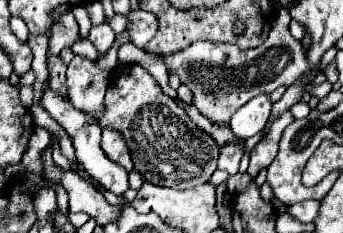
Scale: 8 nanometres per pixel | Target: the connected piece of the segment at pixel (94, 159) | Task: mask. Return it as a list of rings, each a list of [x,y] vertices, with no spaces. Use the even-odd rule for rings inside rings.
[[[48,88],[48,92],[44,92],[40,100],[40,106],[68,132],[68,136],[72,138],[72,144],[74,144],[74,150],[76,150],[76,160],[86,168],[86,172],[96,178],[106,190],[114,192],[116,196],[124,198],[124,192],[128,190],[128,172],[120,166],[120,164],[114,164],[112,160],[108,160],[100,148],[100,132],[102,128],[98,124],[94,124],[94,118],[92,116],[86,116],[84,112],[78,112],[68,100],[60,98],[52,88]]]

